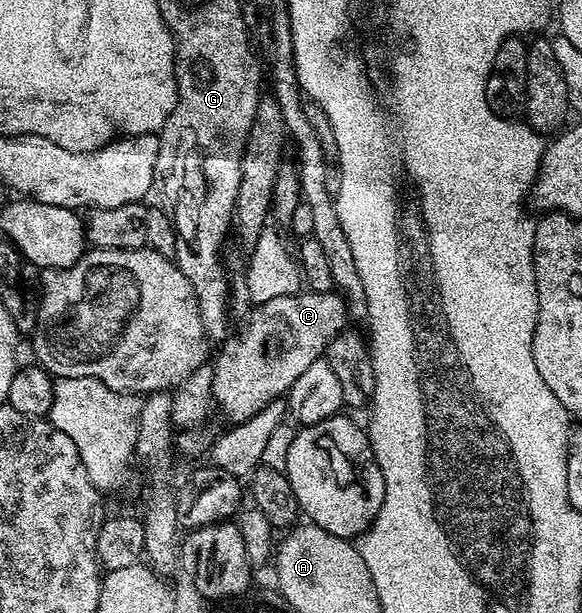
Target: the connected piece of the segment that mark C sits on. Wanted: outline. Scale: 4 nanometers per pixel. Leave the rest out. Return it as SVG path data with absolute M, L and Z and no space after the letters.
M296 290L285 296L262 299L259 304L261 305L258 308L256 305L244 321L245 329L238 336L230 335L220 345L221 353L218 354L213 369L214 376L221 376L220 400L225 400L225 407L219 410L220 415L233 424L241 424L251 419L272 400L282 399L295 382L295 378L299 378L299 374L304 374L307 366L311 366L311 362L322 359L325 347L338 333L346 331L347 328L345 300L336 290L331 292Z

